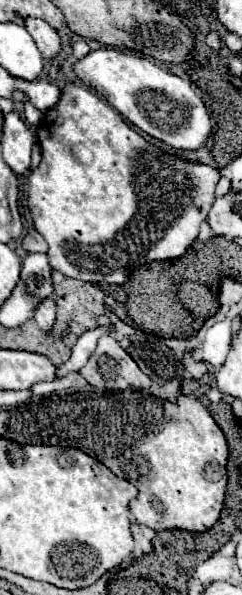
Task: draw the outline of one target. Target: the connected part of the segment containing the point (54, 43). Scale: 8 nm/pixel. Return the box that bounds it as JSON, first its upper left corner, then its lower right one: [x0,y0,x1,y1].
[23,18,61,58]

